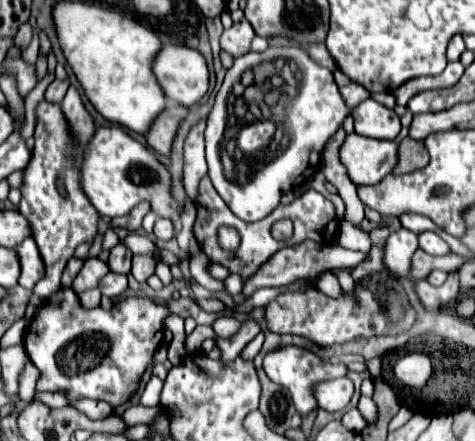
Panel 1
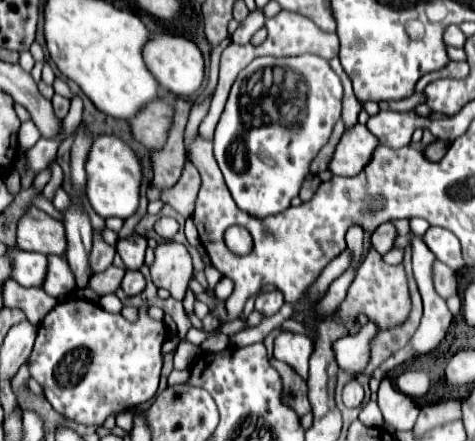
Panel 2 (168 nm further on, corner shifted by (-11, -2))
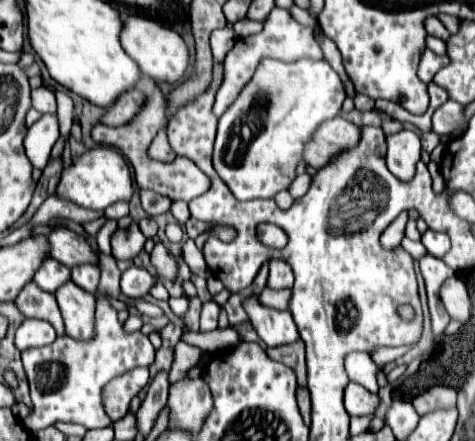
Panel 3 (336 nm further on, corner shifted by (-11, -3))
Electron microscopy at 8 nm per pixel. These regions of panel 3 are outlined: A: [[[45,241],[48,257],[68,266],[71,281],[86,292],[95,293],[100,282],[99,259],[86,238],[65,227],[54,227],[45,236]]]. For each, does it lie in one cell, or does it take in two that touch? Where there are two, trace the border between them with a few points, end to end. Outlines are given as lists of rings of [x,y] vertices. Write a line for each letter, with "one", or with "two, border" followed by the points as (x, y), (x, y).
A: two, border (98, 265), (93, 262), (80, 262), (70, 269)

